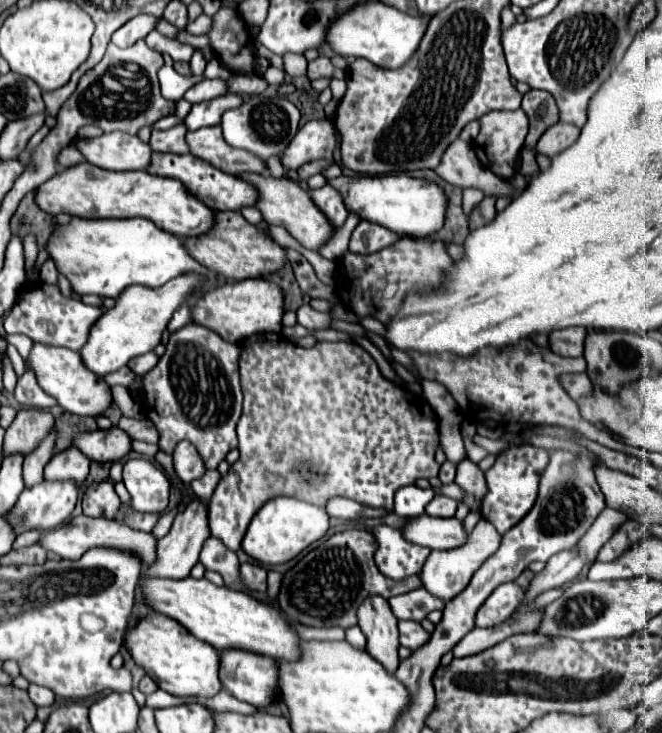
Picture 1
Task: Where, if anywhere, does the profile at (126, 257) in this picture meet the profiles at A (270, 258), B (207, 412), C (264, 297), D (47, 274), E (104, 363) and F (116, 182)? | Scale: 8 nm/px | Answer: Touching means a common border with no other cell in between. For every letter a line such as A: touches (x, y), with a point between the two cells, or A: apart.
A: touches (197, 260)
B: touches (180, 328)
C: touches (198, 299)
D: touches (54, 264)
E: touches (161, 284)
F: touches (130, 217)

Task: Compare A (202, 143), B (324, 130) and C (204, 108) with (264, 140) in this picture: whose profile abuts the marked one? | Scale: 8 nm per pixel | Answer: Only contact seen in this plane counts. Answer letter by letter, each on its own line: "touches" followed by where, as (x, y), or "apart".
A: touches (238, 147)
B: touches (291, 140)
C: touches (227, 110)

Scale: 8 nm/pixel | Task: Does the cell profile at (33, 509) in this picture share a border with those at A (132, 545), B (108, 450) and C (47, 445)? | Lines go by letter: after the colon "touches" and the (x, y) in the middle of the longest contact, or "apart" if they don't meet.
A: touches (56, 527)
B: apart
C: touches (34, 484)

